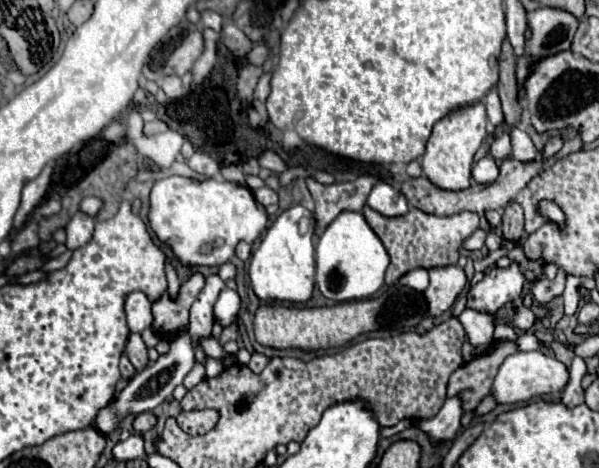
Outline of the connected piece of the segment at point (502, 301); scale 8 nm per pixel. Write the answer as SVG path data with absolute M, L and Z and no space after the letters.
M512 262L508 268L494 266L484 274L482 282L468 290L466 306L480 312L496 312L520 298L524 284L526 276L518 262Z

